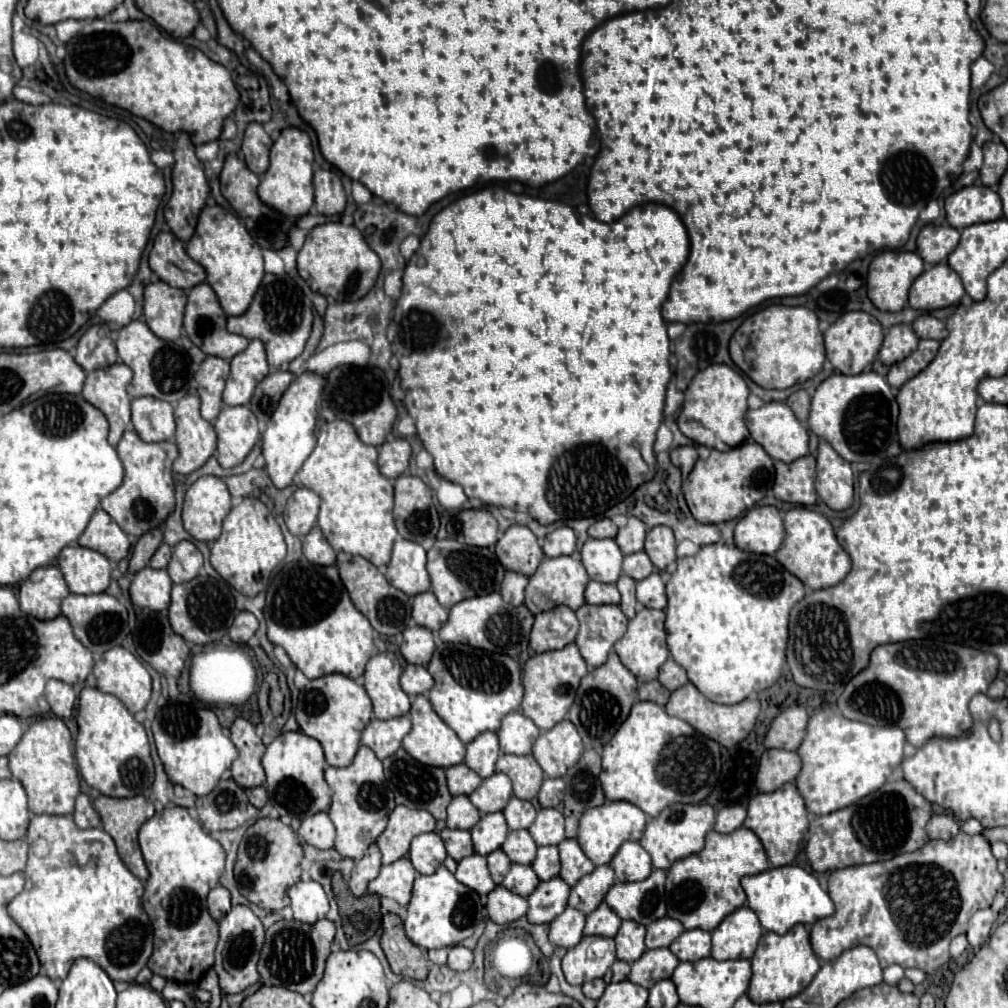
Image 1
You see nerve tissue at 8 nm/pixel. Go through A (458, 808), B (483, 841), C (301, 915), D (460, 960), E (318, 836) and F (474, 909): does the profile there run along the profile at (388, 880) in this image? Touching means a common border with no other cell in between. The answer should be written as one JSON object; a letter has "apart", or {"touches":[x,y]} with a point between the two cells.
{"A":"apart","B":"apart","C":"apart","D":"apart","E":"apart","F":{"touches":[411,890]}}

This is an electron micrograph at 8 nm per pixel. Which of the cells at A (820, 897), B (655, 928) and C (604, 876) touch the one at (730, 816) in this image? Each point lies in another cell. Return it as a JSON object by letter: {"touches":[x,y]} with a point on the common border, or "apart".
{"A":"apart","B":"apart","C":"apart"}

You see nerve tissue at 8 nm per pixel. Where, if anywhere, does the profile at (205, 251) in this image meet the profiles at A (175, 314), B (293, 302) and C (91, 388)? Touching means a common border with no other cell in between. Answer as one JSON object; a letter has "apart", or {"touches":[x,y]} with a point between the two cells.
{"A":"apart","B":{"touches":[251,300]},"C":"apart"}

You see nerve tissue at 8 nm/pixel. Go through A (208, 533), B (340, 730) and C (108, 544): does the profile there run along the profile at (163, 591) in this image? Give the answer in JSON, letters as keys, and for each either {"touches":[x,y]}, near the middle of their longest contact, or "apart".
{"A":"apart","B":"apart","C":"apart"}

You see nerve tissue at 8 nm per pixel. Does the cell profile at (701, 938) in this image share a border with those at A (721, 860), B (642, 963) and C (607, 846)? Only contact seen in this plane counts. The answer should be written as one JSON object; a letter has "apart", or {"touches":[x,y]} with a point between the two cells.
{"A":{"touches":[698,928]},"B":{"touches":[673,954]},"C":"apart"}

